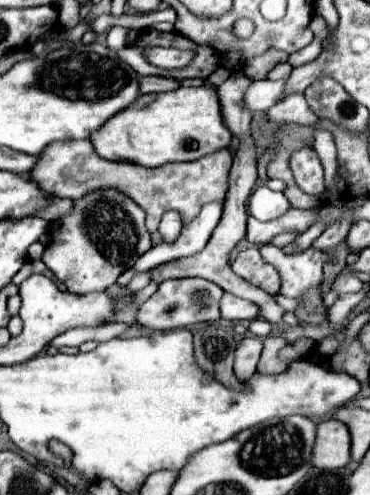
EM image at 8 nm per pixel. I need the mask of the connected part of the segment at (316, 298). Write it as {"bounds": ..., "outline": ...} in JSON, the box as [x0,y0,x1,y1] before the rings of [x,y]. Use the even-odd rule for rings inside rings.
{"bounds":[259,245,329,325],"outline":[[[261,245],[259,251],[261,251],[261,257],[267,263],[277,267],[277,271],[281,275],[281,295],[285,295],[285,297],[303,297],[303,307],[299,307],[295,311],[299,323],[301,325],[321,323],[325,319],[327,311],[323,307],[319,285],[323,281],[323,265],[329,261],[329,257],[321,251],[311,249],[311,247],[307,251],[301,251],[301,253],[295,253],[295,255],[283,255],[283,251],[279,247],[273,247],[273,245]]]}

